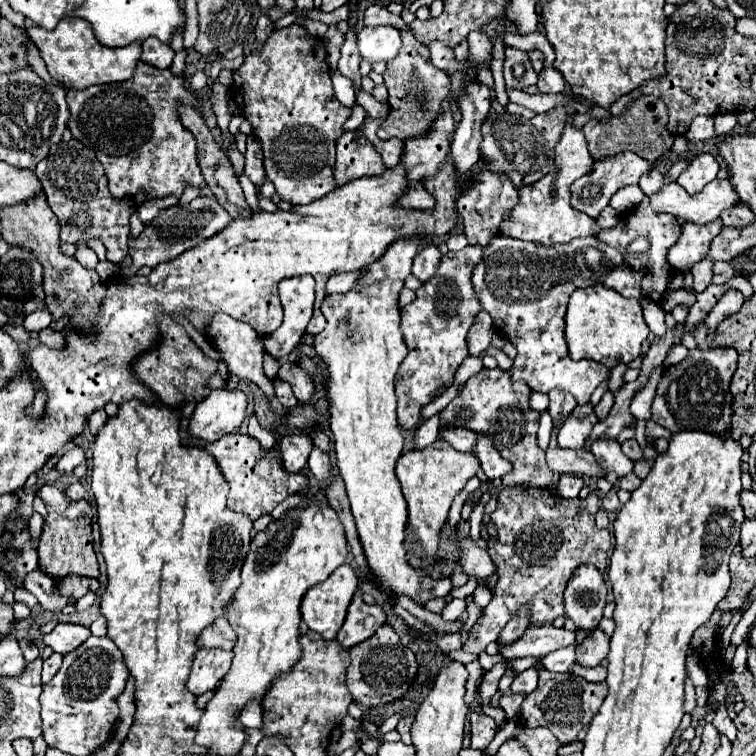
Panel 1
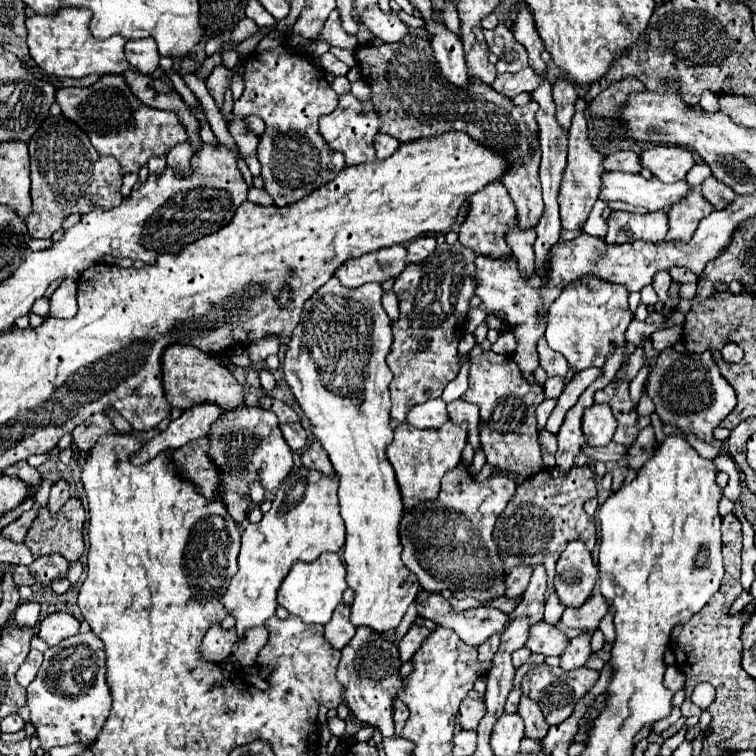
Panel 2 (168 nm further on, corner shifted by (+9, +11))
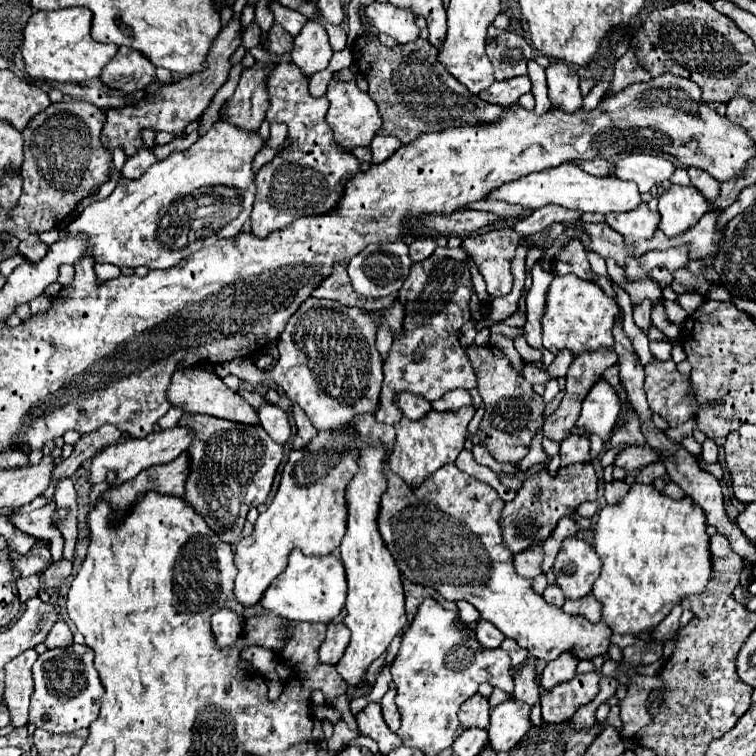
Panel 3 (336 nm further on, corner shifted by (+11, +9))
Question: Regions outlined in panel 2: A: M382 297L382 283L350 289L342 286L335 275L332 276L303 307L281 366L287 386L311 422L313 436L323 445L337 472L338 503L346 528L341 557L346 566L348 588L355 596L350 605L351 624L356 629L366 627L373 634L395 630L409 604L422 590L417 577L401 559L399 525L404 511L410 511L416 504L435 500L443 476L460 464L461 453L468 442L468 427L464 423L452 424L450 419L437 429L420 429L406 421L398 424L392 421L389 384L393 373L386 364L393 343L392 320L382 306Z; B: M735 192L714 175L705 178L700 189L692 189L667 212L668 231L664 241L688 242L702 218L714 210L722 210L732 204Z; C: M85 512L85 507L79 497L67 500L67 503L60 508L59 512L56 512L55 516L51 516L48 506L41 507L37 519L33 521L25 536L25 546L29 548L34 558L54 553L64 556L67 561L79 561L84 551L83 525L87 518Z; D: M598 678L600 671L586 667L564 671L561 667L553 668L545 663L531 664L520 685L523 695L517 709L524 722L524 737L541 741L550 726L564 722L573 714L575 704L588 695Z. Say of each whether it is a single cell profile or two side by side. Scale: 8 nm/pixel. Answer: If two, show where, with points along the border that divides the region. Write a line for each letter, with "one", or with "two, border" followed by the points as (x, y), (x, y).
A: two, border (395, 424), (393, 436), (385, 448), (385, 454), (395, 474), (405, 509)
B: two, border (700, 189), (702, 196), (715, 209)
C: one
D: two, border (523, 695), (527, 695), (538, 706), (544, 719), (550, 725)

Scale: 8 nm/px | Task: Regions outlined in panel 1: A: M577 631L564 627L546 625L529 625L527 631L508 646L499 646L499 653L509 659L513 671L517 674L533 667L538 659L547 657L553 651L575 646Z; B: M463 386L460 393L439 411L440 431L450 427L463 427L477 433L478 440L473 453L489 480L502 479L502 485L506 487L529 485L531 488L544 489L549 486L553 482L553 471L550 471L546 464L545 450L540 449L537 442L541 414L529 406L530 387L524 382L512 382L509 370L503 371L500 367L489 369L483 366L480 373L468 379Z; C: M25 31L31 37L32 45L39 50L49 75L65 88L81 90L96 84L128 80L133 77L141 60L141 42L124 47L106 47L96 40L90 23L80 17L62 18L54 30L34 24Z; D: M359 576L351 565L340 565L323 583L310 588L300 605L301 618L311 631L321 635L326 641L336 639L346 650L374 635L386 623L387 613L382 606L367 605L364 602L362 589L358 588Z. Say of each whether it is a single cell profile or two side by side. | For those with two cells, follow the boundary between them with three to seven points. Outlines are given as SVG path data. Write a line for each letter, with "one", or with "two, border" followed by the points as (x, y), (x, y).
A: two, border (537, 659), (527, 656), (514, 657), (510, 660)
B: two, border (477, 434), (486, 434), (493, 441), (494, 447), (512, 465), (510, 472), (501, 478)
C: one
D: two, border (357, 587), (347, 606), (343, 623), (336, 633), (336, 638)

